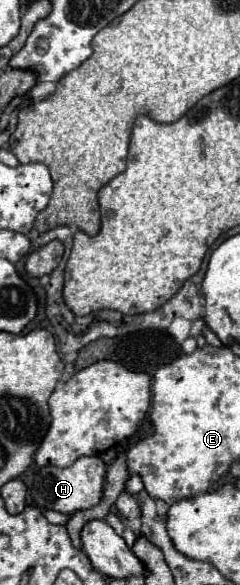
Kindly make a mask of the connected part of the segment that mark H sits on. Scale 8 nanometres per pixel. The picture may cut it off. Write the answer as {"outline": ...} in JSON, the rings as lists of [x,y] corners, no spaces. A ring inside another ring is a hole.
{"outline":[[[79,457],[71,467],[55,467],[55,465],[47,465],[41,467],[35,477],[33,483],[29,485],[29,505],[47,511],[59,511],[65,515],[71,515],[77,509],[89,509],[93,505],[99,503],[101,499],[101,491],[103,491],[103,481],[105,481],[106,464],[97,457]]]}

